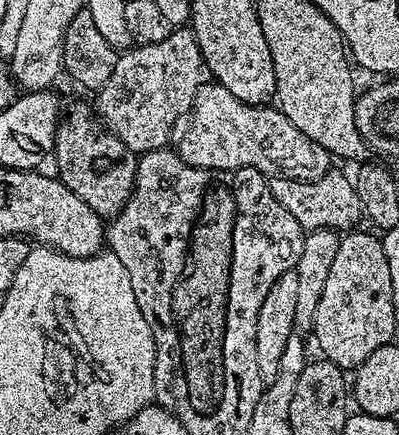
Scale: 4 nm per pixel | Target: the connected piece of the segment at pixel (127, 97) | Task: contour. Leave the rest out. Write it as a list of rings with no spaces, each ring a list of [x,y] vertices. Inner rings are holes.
[[[189,29],[171,30],[164,41],[134,45],[119,54],[112,69],[112,77],[108,77],[106,84],[96,92],[96,114],[106,130],[124,141],[124,145],[128,145],[128,149],[135,153],[161,151],[169,144],[166,142],[169,141],[170,134],[171,139],[175,134],[174,126],[178,123],[178,115],[186,117],[191,114],[198,98],[198,90],[204,86],[202,75],[204,76],[204,64],[194,32]]]

